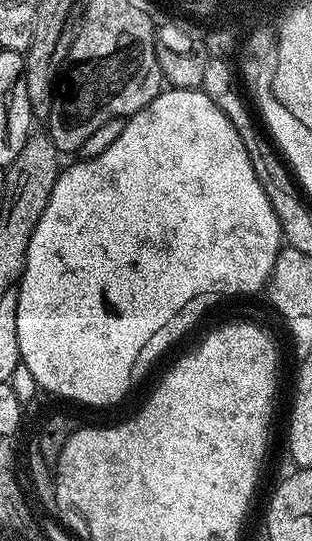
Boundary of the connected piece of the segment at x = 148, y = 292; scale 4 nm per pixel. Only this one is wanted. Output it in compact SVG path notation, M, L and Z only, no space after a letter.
M173 87L161 90L160 94L154 97L154 101L150 101L150 105L146 105L138 113L127 116L122 133L118 136L118 141L114 141L114 145L110 145L110 149L106 149L106 153L98 153L98 157L93 159L81 158L79 162L74 164L73 167L66 168L65 166L59 172L53 192L49 195L49 203L30 237L28 255L25 257L23 274L19 278L18 290L16 291L18 297L18 349L20 350L20 362L26 365L26 369L30 369L30 373L34 373L37 388L44 390L45 387L49 391L49 396L63 398L65 395L71 397L76 395L76 399L88 398L88 403L103 403L106 399L118 397L122 394L124 383L128 380L128 367L132 367L132 359L135 359L136 350L139 346L144 347L146 333L151 333L158 321L163 322L164 319L168 319L168 315L172 315L172 311L176 311L176 307L180 307L180 303L184 303L184 299L192 299L192 295L200 295L200 291L224 291L229 297L252 295L255 291L263 292L274 267L274 261L280 252L282 236L278 217L254 173L254 165L250 165L250 157L246 153L246 145L242 145L242 137L238 137L238 129L234 129L234 125L228 120L226 113L222 113L222 109L218 109L218 105L214 105L214 101L210 101L210 97L202 89Z

